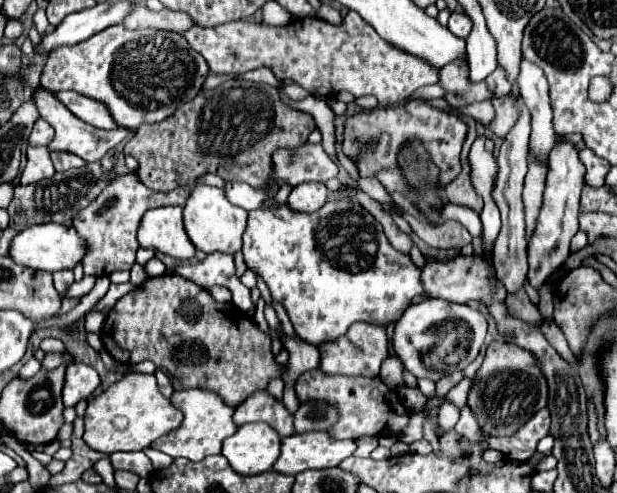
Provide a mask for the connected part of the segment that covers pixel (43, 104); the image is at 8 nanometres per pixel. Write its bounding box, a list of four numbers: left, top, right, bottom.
[34,87,128,163]

